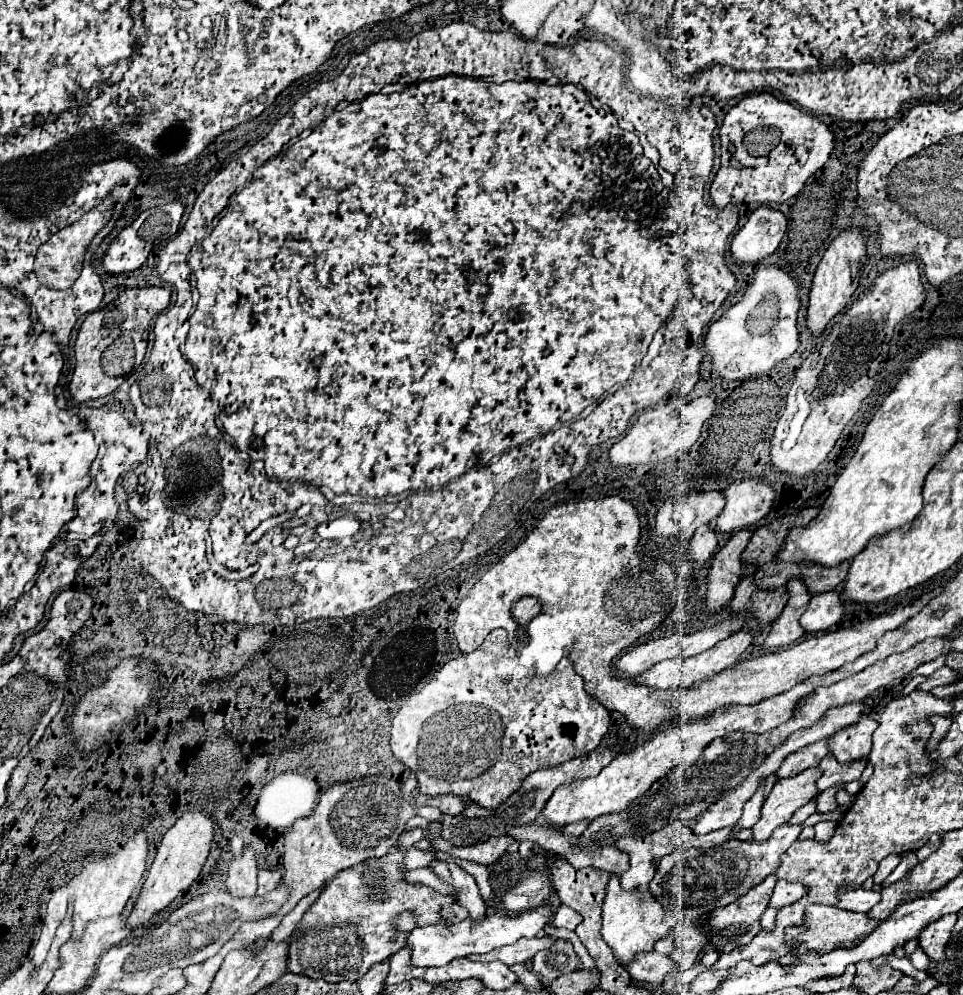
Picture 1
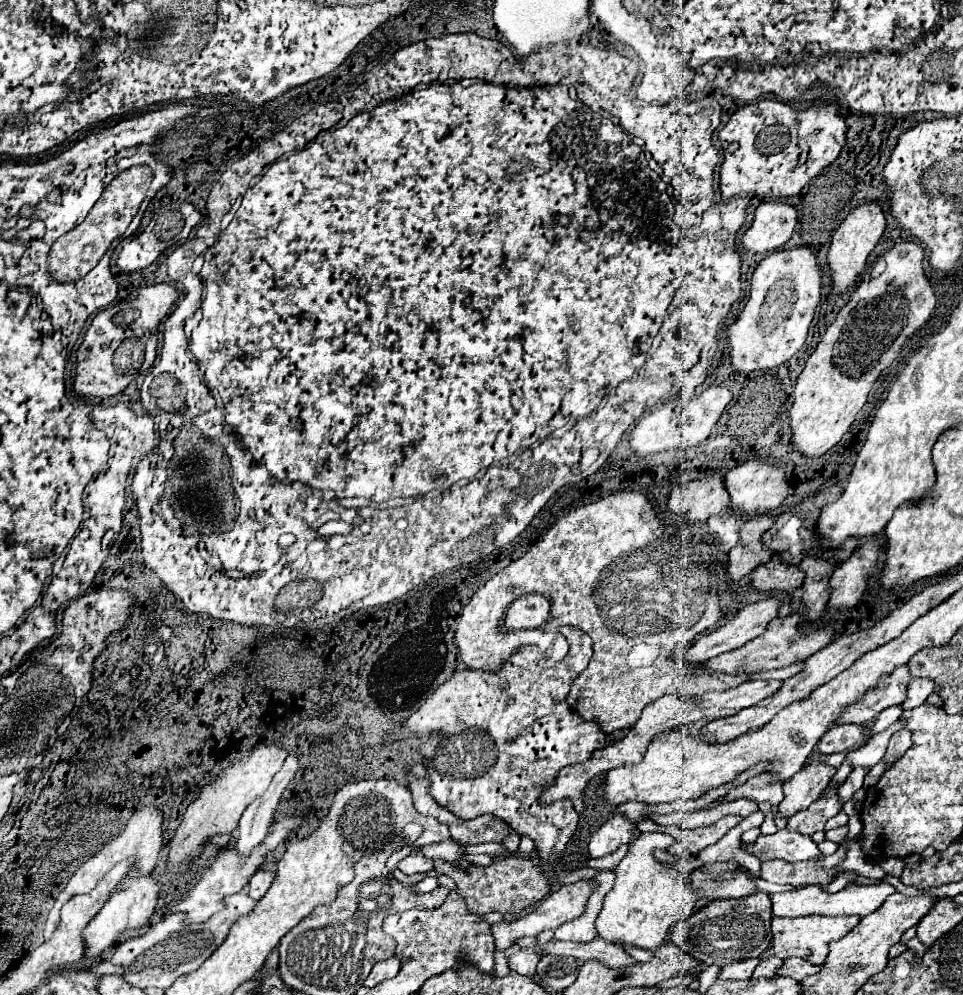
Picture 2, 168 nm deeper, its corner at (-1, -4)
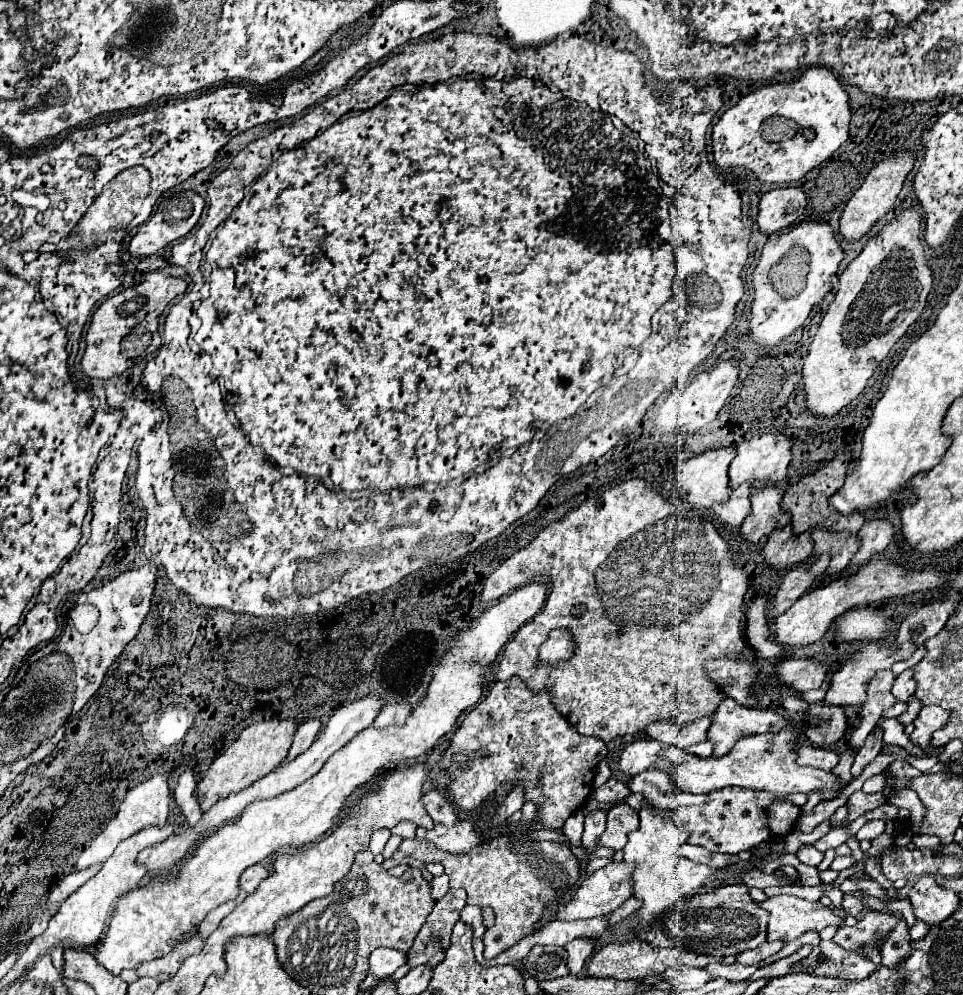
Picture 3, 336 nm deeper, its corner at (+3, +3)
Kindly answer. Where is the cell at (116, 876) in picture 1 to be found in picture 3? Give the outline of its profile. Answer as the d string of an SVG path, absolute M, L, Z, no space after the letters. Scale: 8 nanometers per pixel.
M156 774L152 776L150 780L146 782L140 782L136 788L132 788L124 802L118 806L118 812L116 816L104 826L104 830L82 850L82 854L78 856L76 860L76 866L74 870L84 870L84 868L90 868L94 864L102 864L110 858L110 854L114 852L114 848L128 836L140 832L142 828L146 826L158 826L162 828L168 820L168 806L170 806L170 788L168 788L168 776L166 774Z

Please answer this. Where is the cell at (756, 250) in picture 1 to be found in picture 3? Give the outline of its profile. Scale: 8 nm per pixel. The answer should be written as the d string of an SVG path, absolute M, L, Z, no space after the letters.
M784 186L766 192L758 204L758 228L764 234L774 234L790 228L806 208L806 194L800 188Z

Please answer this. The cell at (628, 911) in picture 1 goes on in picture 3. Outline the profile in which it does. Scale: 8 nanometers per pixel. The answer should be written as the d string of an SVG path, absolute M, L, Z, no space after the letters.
M648 808L640 810L640 828L628 834L628 842L624 846L624 862L634 864L634 872L630 876L632 880L632 898L640 900L642 906L634 912L634 920L638 928L648 928L652 920L672 904L676 904L682 894L696 894L706 888L708 880L730 880L734 874L738 874L746 886L756 886L756 888L768 888L768 886L780 886L784 880L776 878L774 874L764 874L756 868L750 870L732 870L730 866L726 868L712 868L704 864L696 864L680 854L680 846L688 840L688 832L682 830L680 826L674 824L670 816L652 816Z

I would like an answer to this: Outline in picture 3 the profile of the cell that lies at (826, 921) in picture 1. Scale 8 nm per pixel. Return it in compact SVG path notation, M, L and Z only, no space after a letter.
M796 896L768 898L762 908L770 912L768 942L780 940L782 944L790 944L806 932L820 932L826 926L838 928L844 924L844 918L834 914L830 906Z

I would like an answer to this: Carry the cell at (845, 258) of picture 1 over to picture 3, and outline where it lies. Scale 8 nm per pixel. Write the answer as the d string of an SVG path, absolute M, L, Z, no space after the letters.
M904 150L894 152L894 156L890 156L890 158L882 160L882 162L878 162L878 164L870 170L870 174L866 176L864 184L862 184L862 186L852 194L852 198L848 200L848 204L846 204L846 208L844 208L844 212L842 212L842 218L840 218L840 222L838 222L838 224L840 224L838 234L840 234L844 240L848 240L848 242L858 242L862 236L866 236L866 234L870 232L870 228L894 206L896 196L898 196L898 192L902 190L902 184L904 184L904 180L906 180L906 174L912 170L912 166L914 166L914 154L904 152Z

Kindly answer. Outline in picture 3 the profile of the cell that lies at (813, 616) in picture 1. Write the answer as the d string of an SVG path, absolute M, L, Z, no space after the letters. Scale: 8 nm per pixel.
M886 520L866 522L860 528L858 536L860 536L860 548L854 554L854 558L850 560L850 566L868 564L874 556L884 552L892 540L892 524L888 524Z

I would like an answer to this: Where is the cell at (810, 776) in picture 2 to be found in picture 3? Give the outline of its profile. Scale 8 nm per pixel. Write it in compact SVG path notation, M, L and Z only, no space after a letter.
M802 746L798 750L798 760L796 764L800 766L812 766L812 768L820 768L824 772L830 772L836 762L838 762L838 754L832 750L824 750L824 748L814 748L814 746Z

